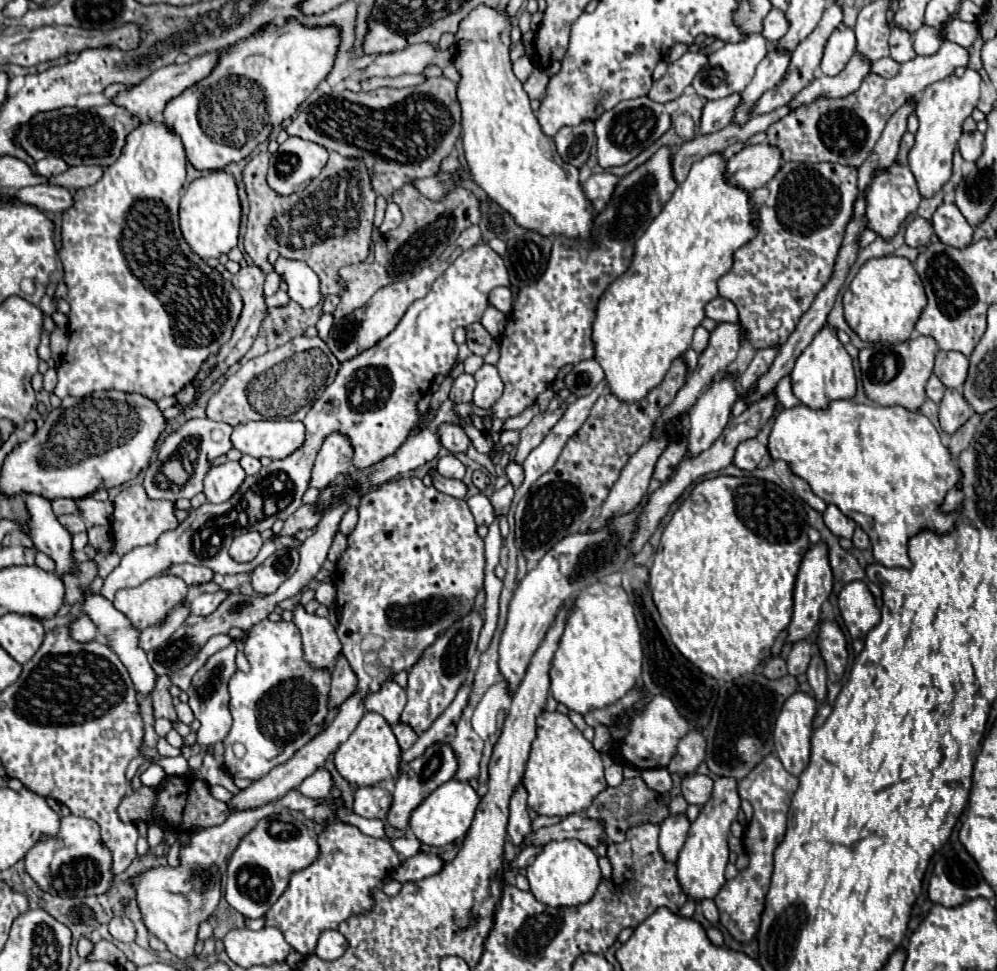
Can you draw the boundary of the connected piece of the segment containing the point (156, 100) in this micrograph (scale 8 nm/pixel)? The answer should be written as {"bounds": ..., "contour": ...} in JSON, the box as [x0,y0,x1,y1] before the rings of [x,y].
{"bounds":[113,52,219,122],"contour":[[[207,52],[203,56],[197,56],[197,58],[191,58],[187,64],[183,66],[177,66],[177,64],[171,64],[171,66],[165,66],[165,68],[159,68],[157,72],[149,74],[141,84],[135,84],[133,88],[129,90],[123,90],[119,92],[117,96],[113,96],[113,104],[125,108],[127,112],[131,112],[133,116],[137,116],[140,121],[147,122],[147,120],[153,120],[153,122],[163,122],[163,111],[165,109],[165,104],[179,96],[185,88],[201,82],[211,70],[213,66],[217,64],[219,60],[219,52]]]}

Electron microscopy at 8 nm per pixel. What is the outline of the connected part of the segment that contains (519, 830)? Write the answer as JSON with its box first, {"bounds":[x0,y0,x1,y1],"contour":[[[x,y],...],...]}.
{"bounds":[507,784,531,846],"contour":[[[519,784],[517,790],[511,794],[511,802],[509,802],[507,834],[511,836],[515,846],[521,846],[525,834],[529,832],[531,832],[531,820],[527,814],[527,792],[525,792],[525,786]]]}

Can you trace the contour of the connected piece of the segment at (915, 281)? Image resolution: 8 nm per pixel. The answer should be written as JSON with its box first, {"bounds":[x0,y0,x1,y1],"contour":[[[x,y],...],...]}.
{"bounds":[843,256,927,342],"contour":[[[883,256],[867,260],[843,294],[847,324],[863,342],[903,342],[913,336],[915,322],[925,308],[927,298],[921,278],[913,264],[901,256]]]}

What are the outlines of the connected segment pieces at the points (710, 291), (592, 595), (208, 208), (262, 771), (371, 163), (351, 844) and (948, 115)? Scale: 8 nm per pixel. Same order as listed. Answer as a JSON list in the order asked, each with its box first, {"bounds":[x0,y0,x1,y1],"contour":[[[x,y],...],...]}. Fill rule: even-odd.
[{"bounds":[591,154,757,404],"contour":[[[711,154],[711,156],[705,156],[703,160],[695,162],[691,166],[691,172],[689,176],[685,178],[685,182],[681,182],[677,186],[677,190],[673,192],[671,200],[663,206],[661,214],[651,222],[651,226],[647,228],[647,232],[635,242],[635,250],[633,250],[633,260],[627,268],[627,272],[623,276],[619,276],[605,292],[603,296],[599,298],[599,304],[597,304],[597,312],[595,312],[595,320],[593,320],[593,334],[591,334],[591,340],[593,340],[593,346],[595,346],[595,360],[599,362],[599,366],[605,370],[605,380],[607,380],[607,386],[611,390],[613,396],[617,396],[619,400],[627,402],[627,404],[633,404],[637,400],[643,400],[657,384],[661,384],[661,380],[665,378],[671,362],[679,356],[683,356],[689,348],[691,348],[691,338],[693,338],[693,332],[695,328],[703,322],[705,318],[705,304],[711,302],[713,298],[719,296],[717,292],[717,280],[729,272],[729,268],[733,266],[733,252],[737,248],[741,248],[743,244],[747,244],[755,234],[757,234],[757,212],[749,200],[749,194],[745,190],[739,190],[731,184],[727,184],[727,180],[723,178],[723,170],[725,170],[725,160],[721,158],[721,154]]]},{"bounds":[551,582,641,714],"contour":[[[597,582],[579,592],[575,608],[569,612],[559,650],[553,658],[551,692],[555,700],[569,710],[587,714],[615,704],[633,690],[635,682],[641,678],[641,662],[641,632],[629,596],[621,586],[613,588]]]},{"bounds":[179,170,241,260],"contour":[[[223,170],[209,172],[207,176],[193,180],[185,194],[181,196],[179,202],[181,234],[189,248],[203,260],[219,258],[221,254],[227,254],[231,248],[235,248],[239,224],[241,224],[241,204],[237,196],[237,184],[233,176]]]},{"bounds":[225,620,329,780],"contour":[[[263,620],[261,624],[255,624],[247,638],[245,638],[245,656],[249,660],[251,670],[241,672],[237,670],[229,678],[229,710],[233,716],[233,726],[229,734],[225,736],[225,768],[233,778],[247,778],[247,780],[259,780],[275,766],[289,760],[301,746],[305,746],[309,740],[313,740],[323,730],[323,722],[329,714],[329,672],[309,668],[309,662],[303,658],[303,644],[299,628],[293,622],[271,622]],[[241,742],[247,748],[245,758],[237,760],[233,754],[233,744]]]},{"bounds":[285,78,461,198],"contour":[[[429,78],[425,84],[413,88],[379,88],[373,92],[351,92],[343,90],[337,94],[321,96],[315,104],[307,106],[299,116],[285,128],[289,136],[317,142],[329,152],[339,152],[347,158],[361,158],[373,178],[377,194],[389,198],[397,188],[409,184],[415,178],[435,176],[439,164],[455,148],[461,136],[461,110],[457,104],[457,84],[447,78]]]},{"bounds":[265,822,399,954],"contour":[[[345,822],[325,824],[317,836],[319,856],[309,868],[293,872],[281,898],[265,914],[265,926],[279,928],[285,940],[299,954],[313,954],[317,938],[325,930],[335,930],[343,920],[371,912],[371,892],[397,868],[399,854],[389,840],[365,836],[357,826]]]},{"bounds":[907,68,981,198],"contour":[[[967,68],[961,78],[951,74],[945,80],[939,80],[927,86],[921,98],[917,100],[915,114],[919,118],[919,130],[915,134],[915,144],[909,150],[907,162],[917,180],[921,198],[931,198],[945,186],[945,182],[949,182],[951,166],[953,166],[953,152],[961,136],[961,124],[967,116],[971,116],[979,100],[979,84],[981,84],[979,72]]]}]

